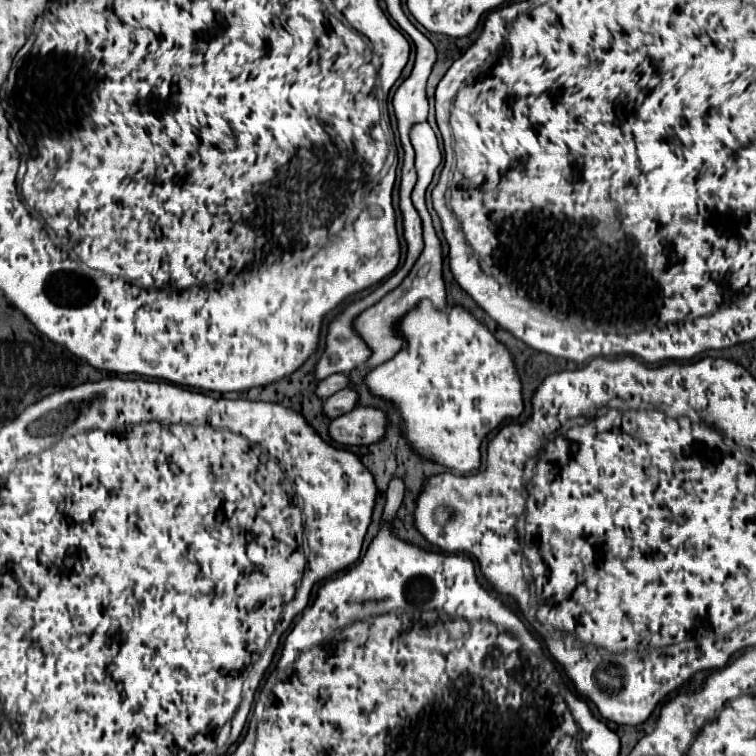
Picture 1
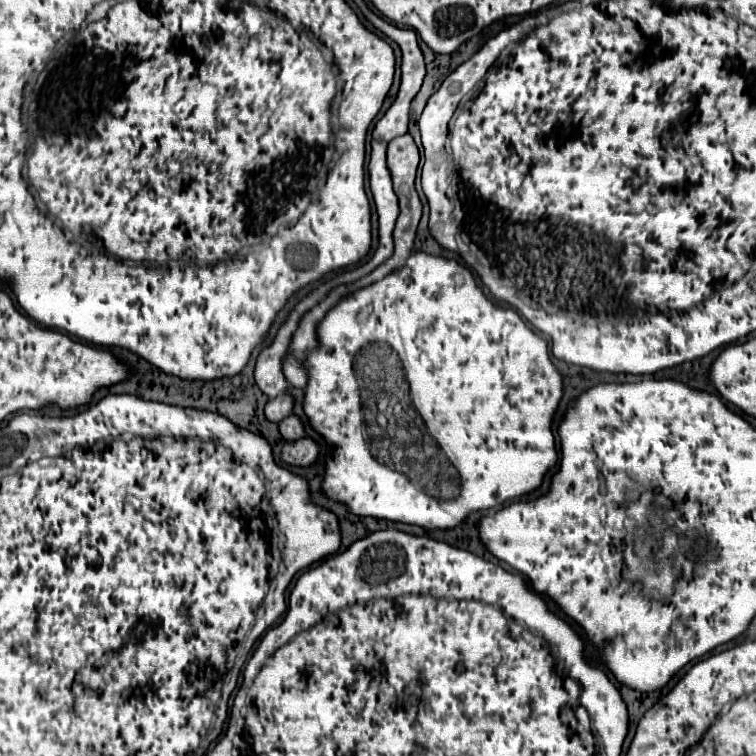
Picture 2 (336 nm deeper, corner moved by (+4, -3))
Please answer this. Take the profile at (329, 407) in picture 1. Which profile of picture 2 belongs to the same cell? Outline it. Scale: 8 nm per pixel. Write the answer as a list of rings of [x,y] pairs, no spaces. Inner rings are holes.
[[[290,414],[288,418],[284,418],[280,424],[278,424],[278,430],[282,434],[284,440],[298,440],[298,438],[304,438],[304,426],[300,422],[298,416]]]

